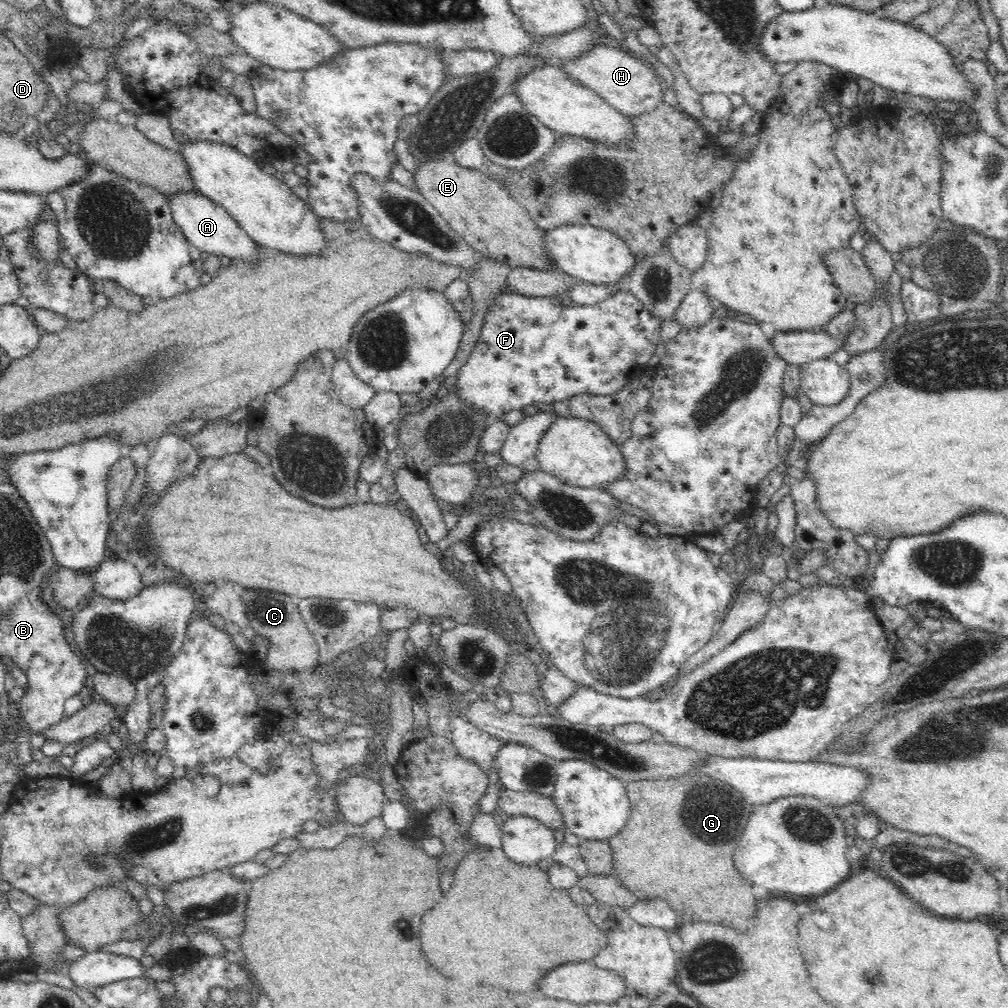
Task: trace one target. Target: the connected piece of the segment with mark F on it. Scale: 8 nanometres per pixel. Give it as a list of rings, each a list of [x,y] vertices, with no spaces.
[[[503,289],[484,315],[480,336],[466,363],[458,370],[454,385],[457,397],[475,410],[502,418],[510,410],[523,410],[530,404],[563,403],[578,394],[610,395],[624,388],[641,370],[661,341],[661,318],[650,314],[626,290],[602,300],[596,306],[563,307],[559,297],[526,297]]]

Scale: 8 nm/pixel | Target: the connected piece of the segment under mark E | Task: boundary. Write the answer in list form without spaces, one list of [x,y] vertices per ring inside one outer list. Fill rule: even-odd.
[[[432,160],[419,165],[413,174],[419,193],[478,254],[504,261],[512,268],[557,269],[544,248],[547,230],[538,227],[528,211],[510,196],[508,188],[490,179],[482,170],[463,168],[455,161]]]

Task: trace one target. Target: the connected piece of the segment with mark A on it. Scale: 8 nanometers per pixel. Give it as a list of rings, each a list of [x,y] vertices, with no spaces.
[[[180,191],[167,196],[173,213],[174,222],[184,234],[191,246],[201,251],[212,253],[216,256],[228,256],[228,258],[257,263],[258,244],[248,237],[248,234],[239,224],[212,199],[196,191]]]

